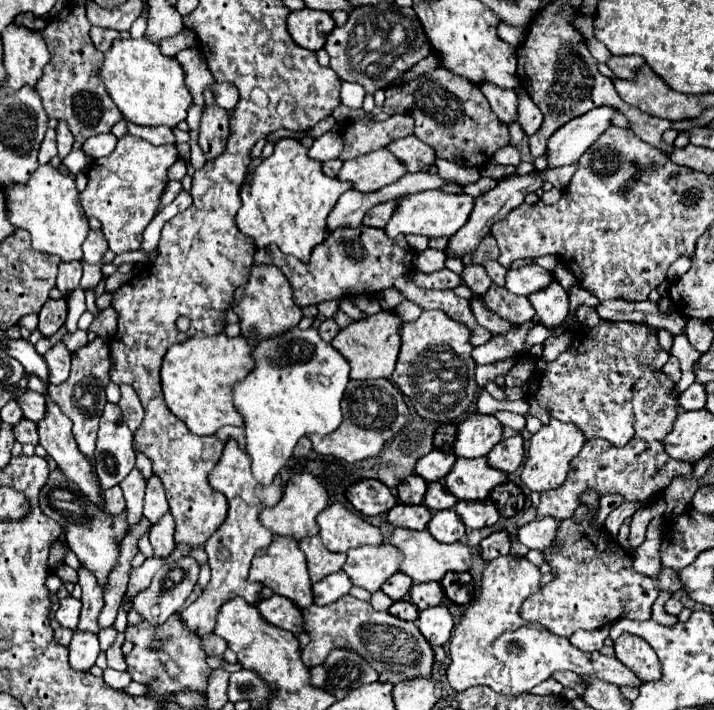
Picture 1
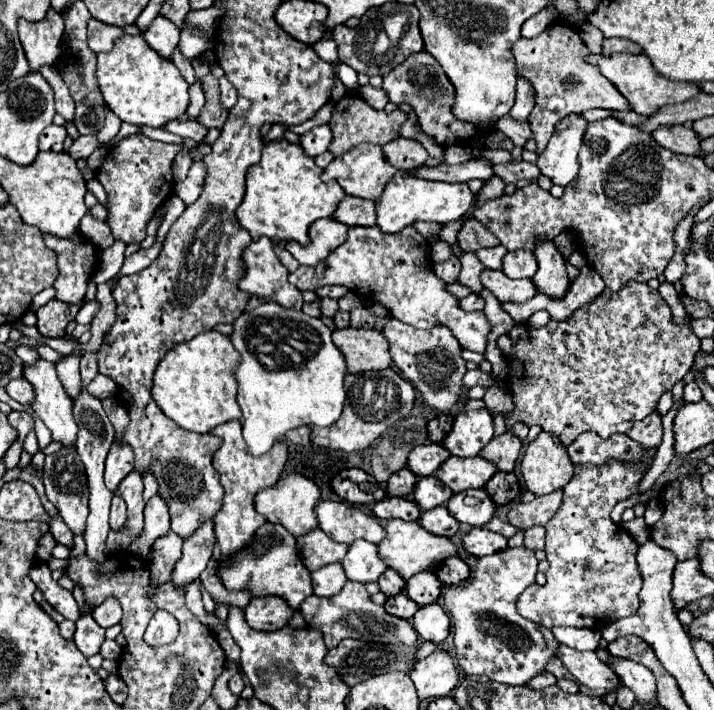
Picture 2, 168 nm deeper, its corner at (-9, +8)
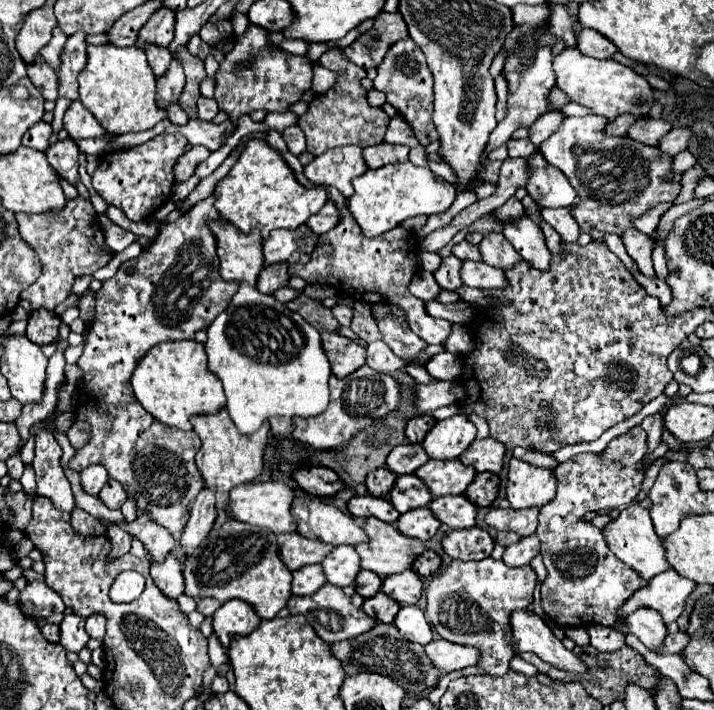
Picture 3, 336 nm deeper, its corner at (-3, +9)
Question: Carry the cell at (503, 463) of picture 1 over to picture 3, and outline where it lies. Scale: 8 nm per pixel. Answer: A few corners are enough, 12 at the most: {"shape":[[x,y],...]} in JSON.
{"shape":[[476,439],[458,457],[478,473],[500,473],[502,443]]}

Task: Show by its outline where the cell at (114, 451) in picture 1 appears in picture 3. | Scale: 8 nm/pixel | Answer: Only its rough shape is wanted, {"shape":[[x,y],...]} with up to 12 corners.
{"shape":[[90,465],[80,473],[82,489],[98,495],[108,475],[102,465]]}

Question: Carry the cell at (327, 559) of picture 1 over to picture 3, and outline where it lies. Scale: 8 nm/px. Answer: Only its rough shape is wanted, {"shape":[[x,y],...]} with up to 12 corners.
{"shape":[[298,533],[276,535],[278,555],[290,571],[320,563],[332,551]]}

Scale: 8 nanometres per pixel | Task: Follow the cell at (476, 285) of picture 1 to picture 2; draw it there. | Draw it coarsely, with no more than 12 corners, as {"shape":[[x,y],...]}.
{"shape":[[462,254],[458,282],[482,292],[484,264],[476,254]]}

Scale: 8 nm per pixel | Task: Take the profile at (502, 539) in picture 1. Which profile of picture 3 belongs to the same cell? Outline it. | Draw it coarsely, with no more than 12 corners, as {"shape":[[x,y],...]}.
{"shape":[[478,527],[450,531],[442,539],[448,557],[486,559],[494,539]]}

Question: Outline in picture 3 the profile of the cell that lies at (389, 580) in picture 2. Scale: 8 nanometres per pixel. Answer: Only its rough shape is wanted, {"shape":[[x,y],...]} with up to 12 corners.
{"shape":[[360,571],[354,581],[356,593],[364,599],[380,591],[382,579]]}

